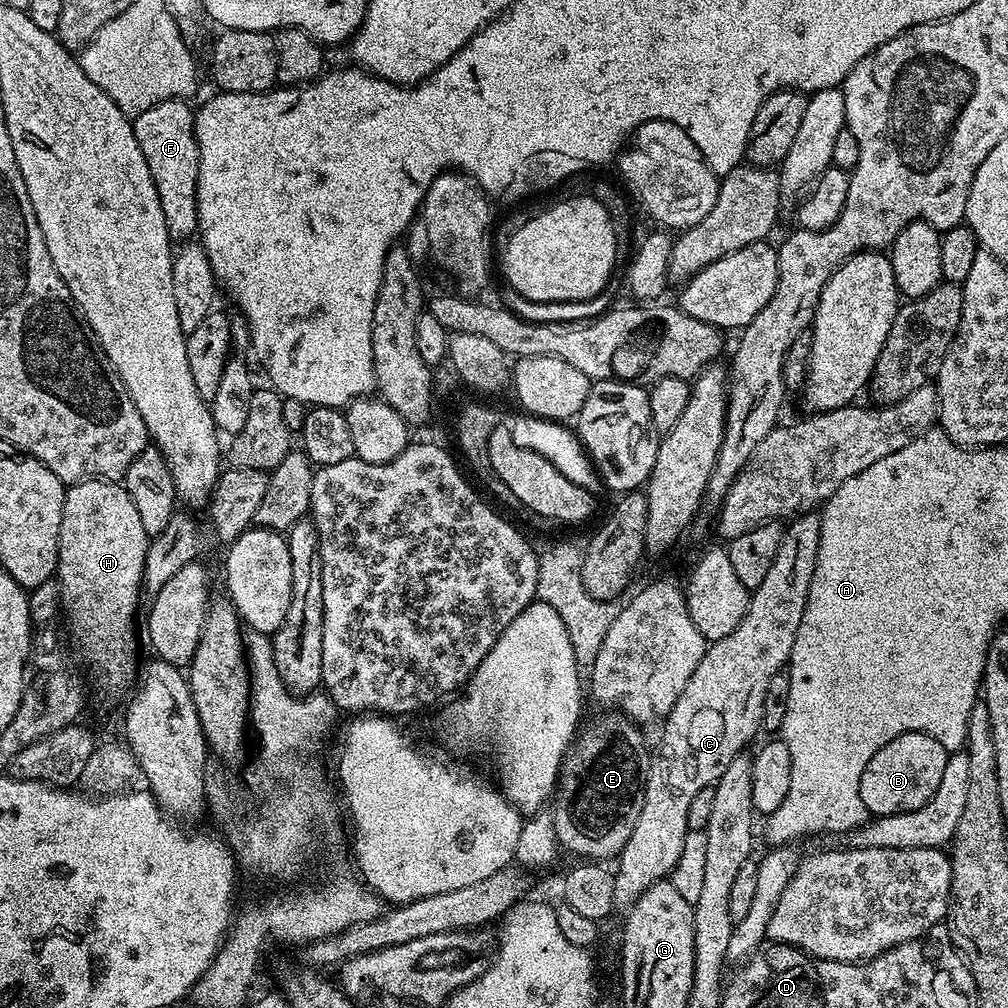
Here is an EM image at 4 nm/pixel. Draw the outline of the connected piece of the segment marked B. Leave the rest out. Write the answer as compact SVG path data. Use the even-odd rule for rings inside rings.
M903 732L894 742L886 742L886 746L866 762L866 770L862 770L860 797L866 802L866 810L873 817L879 817L916 812L926 806L926 802L934 798L938 782L942 782L945 759L942 745L924 732Z

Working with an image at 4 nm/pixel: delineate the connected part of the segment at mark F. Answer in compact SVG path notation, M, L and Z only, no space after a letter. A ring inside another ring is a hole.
M187 99L158 102L158 106L150 106L150 110L138 114L132 120L134 138L138 138L142 158L146 158L146 166L150 166L150 178L154 178L158 202L162 202L166 230L173 241L179 242L187 241L191 237L188 235L197 231L198 218L196 179L200 155L196 149L194 112L191 107L188 109L188 103Z

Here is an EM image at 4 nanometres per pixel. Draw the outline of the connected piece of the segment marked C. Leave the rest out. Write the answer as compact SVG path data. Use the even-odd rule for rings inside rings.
M816 512L798 516L784 528L778 554L774 554L774 563L770 565L762 586L751 589L746 618L738 622L738 630L734 630L734 634L726 634L726 638L713 640L705 647L702 662L698 662L690 682L686 682L686 690L682 690L678 702L674 702L670 714L663 721L660 772L664 775L665 786L669 788L668 800L660 796L652 797L652 794L644 797L642 814L638 814L638 822L619 854L620 865L614 868L614 902L617 906L630 906L651 884L671 877L682 854L683 840L690 831L687 822L690 802L694 801L698 790L715 785L716 780L726 774L726 766L730 766L730 762L734 762L734 758L747 749L744 747L755 738L756 731L761 731L764 722L762 706L766 706L766 690L770 687L770 678L785 671L792 658L794 638L798 638L798 626L802 626L802 614L806 610L806 598L810 594L810 582L818 562L819 541L820 516Z

